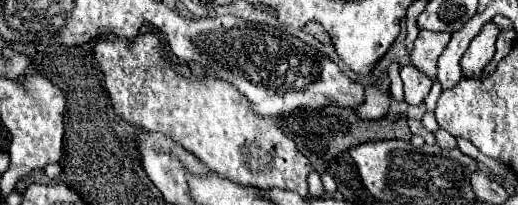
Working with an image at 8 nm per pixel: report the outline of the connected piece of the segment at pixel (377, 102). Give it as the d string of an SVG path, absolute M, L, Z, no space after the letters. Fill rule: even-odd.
M369 88L369 90L367 90L365 104L363 104L363 108L361 108L361 106L357 108L357 114L359 114L361 118L369 118L369 120L371 120L371 118L381 118L381 116L385 116L387 110L389 110L387 96L383 96L383 94L379 94L377 90Z

